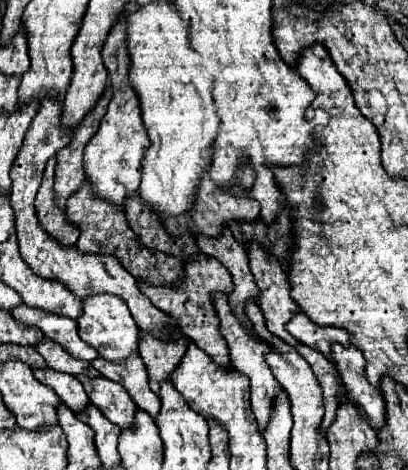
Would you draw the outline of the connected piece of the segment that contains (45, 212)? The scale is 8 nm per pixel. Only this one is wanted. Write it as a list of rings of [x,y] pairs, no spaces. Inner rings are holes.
[[[50,158],[48,166],[44,170],[44,178],[42,178],[40,190],[38,190],[36,200],[34,200],[34,208],[36,208],[36,216],[38,216],[40,228],[50,238],[60,242],[62,246],[74,246],[78,236],[80,236],[80,232],[72,224],[66,222],[64,212],[60,208],[56,208],[56,204],[54,204],[54,190],[52,190],[54,166],[56,166],[56,158]]]

